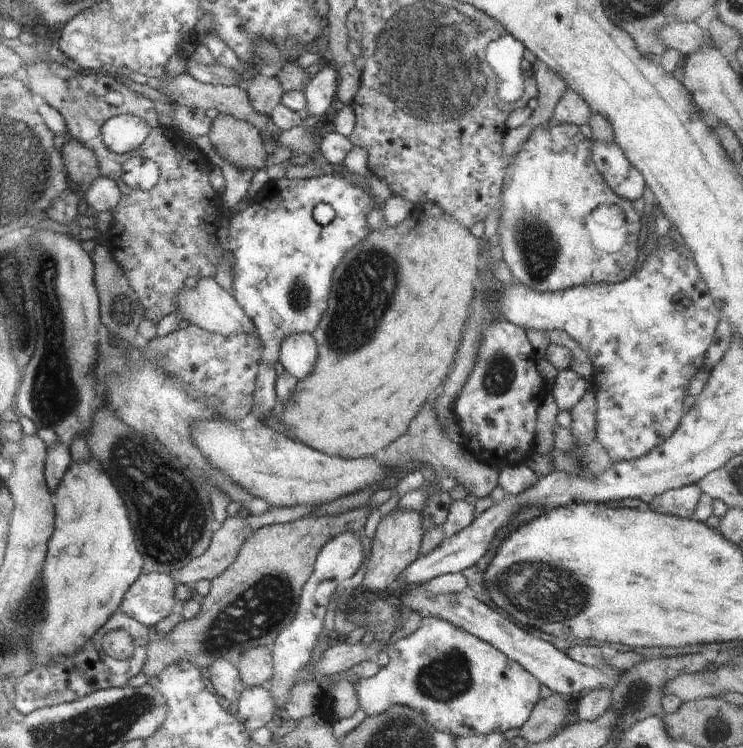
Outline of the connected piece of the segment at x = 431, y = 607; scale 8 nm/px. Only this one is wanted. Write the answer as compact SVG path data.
M413 586L403 592L398 599L399 605L411 608L412 611L418 611L422 616L435 615L445 619L476 636L484 643L494 646L500 653L503 653L509 660L518 662L534 679L547 686L558 695L568 694L579 698L588 692L600 688L613 689L619 684L622 671L610 665L594 667L584 665L571 660L567 654L557 650L550 642L544 642L540 638L520 630L514 622L510 622L506 616L498 614L496 610L490 609L486 604L478 601L476 598L468 597L465 592L448 593L440 595L431 595L427 586Z

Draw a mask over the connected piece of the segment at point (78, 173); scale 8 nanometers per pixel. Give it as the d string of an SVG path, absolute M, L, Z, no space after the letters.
M75 139L66 142L60 154L67 177L78 189L85 191L100 176L95 155Z

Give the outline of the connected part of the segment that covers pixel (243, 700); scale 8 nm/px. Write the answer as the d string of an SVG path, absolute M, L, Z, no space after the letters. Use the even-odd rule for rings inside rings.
M246 687L236 704L235 716L248 732L268 727L278 710L264 687Z

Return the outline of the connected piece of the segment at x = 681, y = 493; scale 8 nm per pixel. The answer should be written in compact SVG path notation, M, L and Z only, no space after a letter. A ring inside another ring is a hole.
M697 484L671 489L661 496L656 496L648 504L648 508L659 514L693 519L701 494Z

